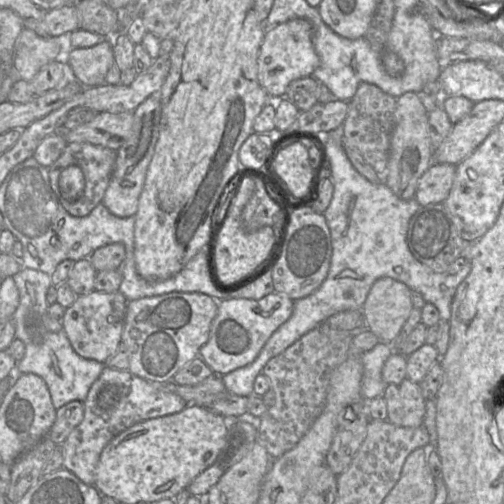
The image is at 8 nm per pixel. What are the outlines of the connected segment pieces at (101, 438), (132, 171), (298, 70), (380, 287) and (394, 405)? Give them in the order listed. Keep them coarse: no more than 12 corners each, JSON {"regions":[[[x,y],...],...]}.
{"regions":[[[105,367],[84,418],[63,442],[63,467],[95,484],[106,445],[187,403],[128,370]],[[161,103],[133,111],[102,199],[110,213],[135,216],[159,133]],[[296,18],[266,29],[257,78],[271,100],[320,60],[313,26]],[[383,277],[362,313],[391,345],[412,309],[411,289]],[[405,378],[386,385],[388,421],[422,426],[427,400],[420,384]]]}

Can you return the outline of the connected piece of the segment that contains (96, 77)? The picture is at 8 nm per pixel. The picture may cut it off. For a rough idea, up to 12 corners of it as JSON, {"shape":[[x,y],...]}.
{"shape":[[112,39],[72,48],[66,63],[83,87],[106,84]]}

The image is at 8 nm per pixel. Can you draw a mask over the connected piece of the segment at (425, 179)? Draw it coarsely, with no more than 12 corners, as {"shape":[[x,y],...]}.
{"shape":[[432,163],[418,181],[420,206],[443,203],[457,165]]}

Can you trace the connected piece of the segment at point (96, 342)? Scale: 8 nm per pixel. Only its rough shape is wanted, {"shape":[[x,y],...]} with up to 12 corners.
{"shape":[[94,290],[66,308],[75,352],[100,363],[121,343],[127,299]]}

